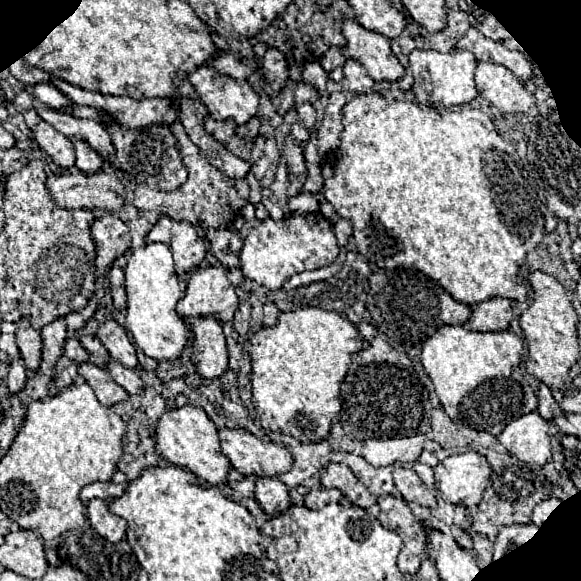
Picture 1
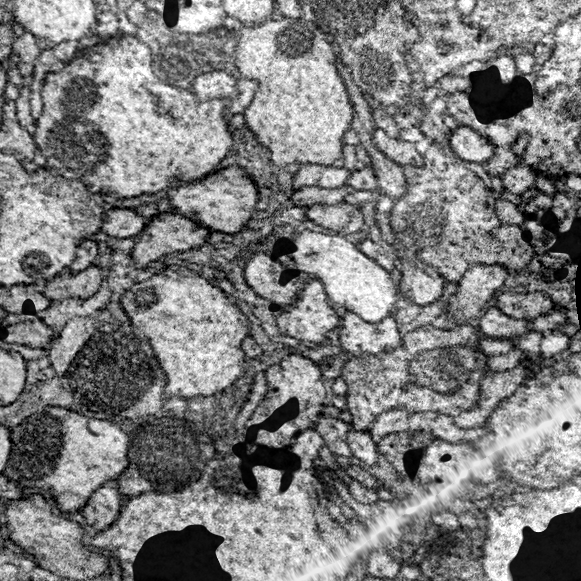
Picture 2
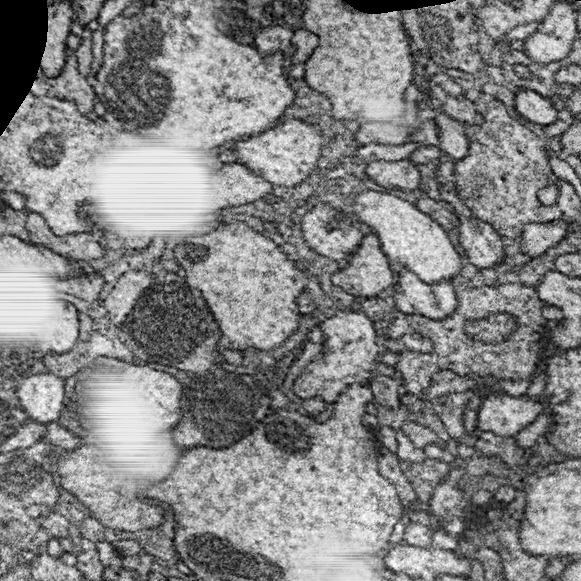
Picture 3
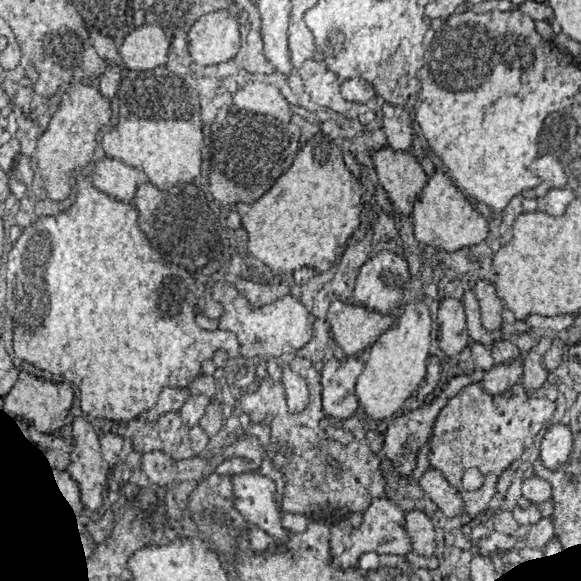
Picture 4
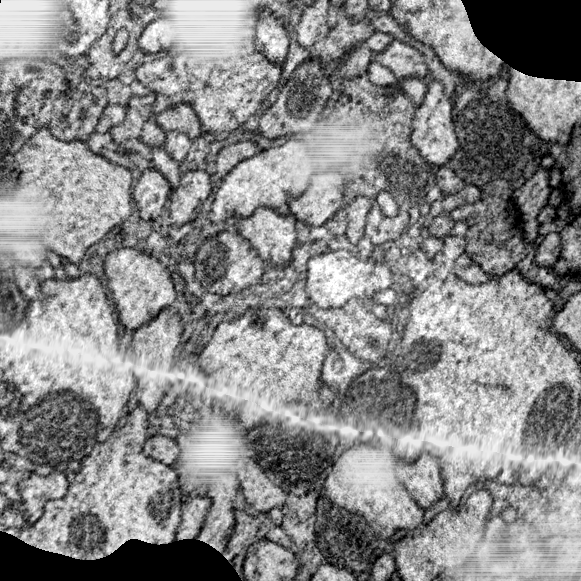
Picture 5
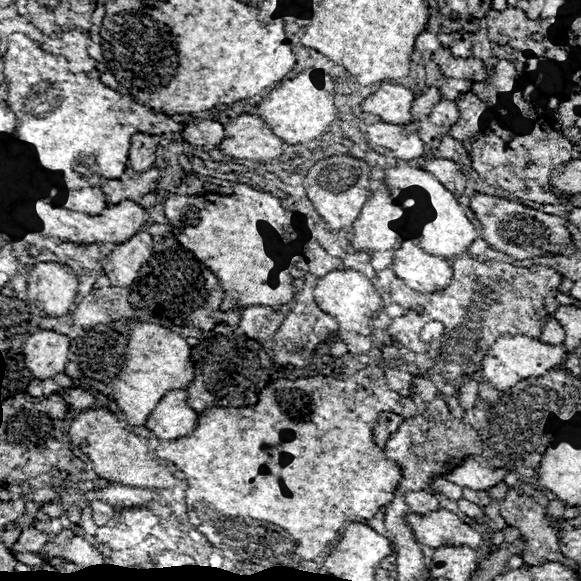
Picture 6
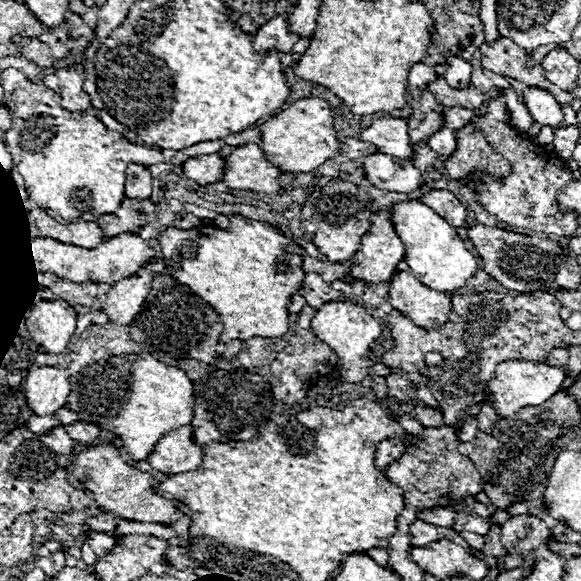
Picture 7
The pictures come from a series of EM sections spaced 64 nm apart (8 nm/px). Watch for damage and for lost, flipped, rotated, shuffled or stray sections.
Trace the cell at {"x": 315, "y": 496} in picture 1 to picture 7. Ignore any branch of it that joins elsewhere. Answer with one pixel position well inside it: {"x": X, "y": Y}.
{"x": 138, "y": 180}

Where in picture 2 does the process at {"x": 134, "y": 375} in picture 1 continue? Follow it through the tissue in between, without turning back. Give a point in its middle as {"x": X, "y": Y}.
{"x": 305, "y": 198}

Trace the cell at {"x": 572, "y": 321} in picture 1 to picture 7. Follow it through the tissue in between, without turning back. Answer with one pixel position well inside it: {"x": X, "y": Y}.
{"x": 120, "y": 489}

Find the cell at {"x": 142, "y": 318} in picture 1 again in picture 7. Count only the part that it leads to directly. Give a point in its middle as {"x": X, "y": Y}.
{"x": 438, "y": 256}

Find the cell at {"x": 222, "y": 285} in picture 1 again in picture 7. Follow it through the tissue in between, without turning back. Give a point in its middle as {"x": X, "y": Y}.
{"x": 380, "y": 252}

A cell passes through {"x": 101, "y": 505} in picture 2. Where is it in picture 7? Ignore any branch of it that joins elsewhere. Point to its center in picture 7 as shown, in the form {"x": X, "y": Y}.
{"x": 176, "y": 453}

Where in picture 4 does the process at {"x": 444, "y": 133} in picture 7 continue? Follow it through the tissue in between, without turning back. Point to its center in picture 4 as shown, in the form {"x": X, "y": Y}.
{"x": 481, "y": 356}

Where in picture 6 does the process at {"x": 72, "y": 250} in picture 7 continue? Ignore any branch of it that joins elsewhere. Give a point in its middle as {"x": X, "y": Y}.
{"x": 116, "y": 225}

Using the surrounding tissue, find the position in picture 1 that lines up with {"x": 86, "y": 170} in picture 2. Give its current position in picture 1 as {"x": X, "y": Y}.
{"x": 256, "y": 556}

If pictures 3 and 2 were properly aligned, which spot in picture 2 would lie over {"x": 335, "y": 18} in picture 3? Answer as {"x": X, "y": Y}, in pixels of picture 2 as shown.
{"x": 273, "y": 63}

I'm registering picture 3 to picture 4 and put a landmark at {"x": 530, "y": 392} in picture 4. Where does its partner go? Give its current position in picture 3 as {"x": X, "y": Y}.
{"x": 480, "y": 118}

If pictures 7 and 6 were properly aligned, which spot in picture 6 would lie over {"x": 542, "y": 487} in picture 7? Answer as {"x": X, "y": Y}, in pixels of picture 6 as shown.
{"x": 542, "y": 458}

